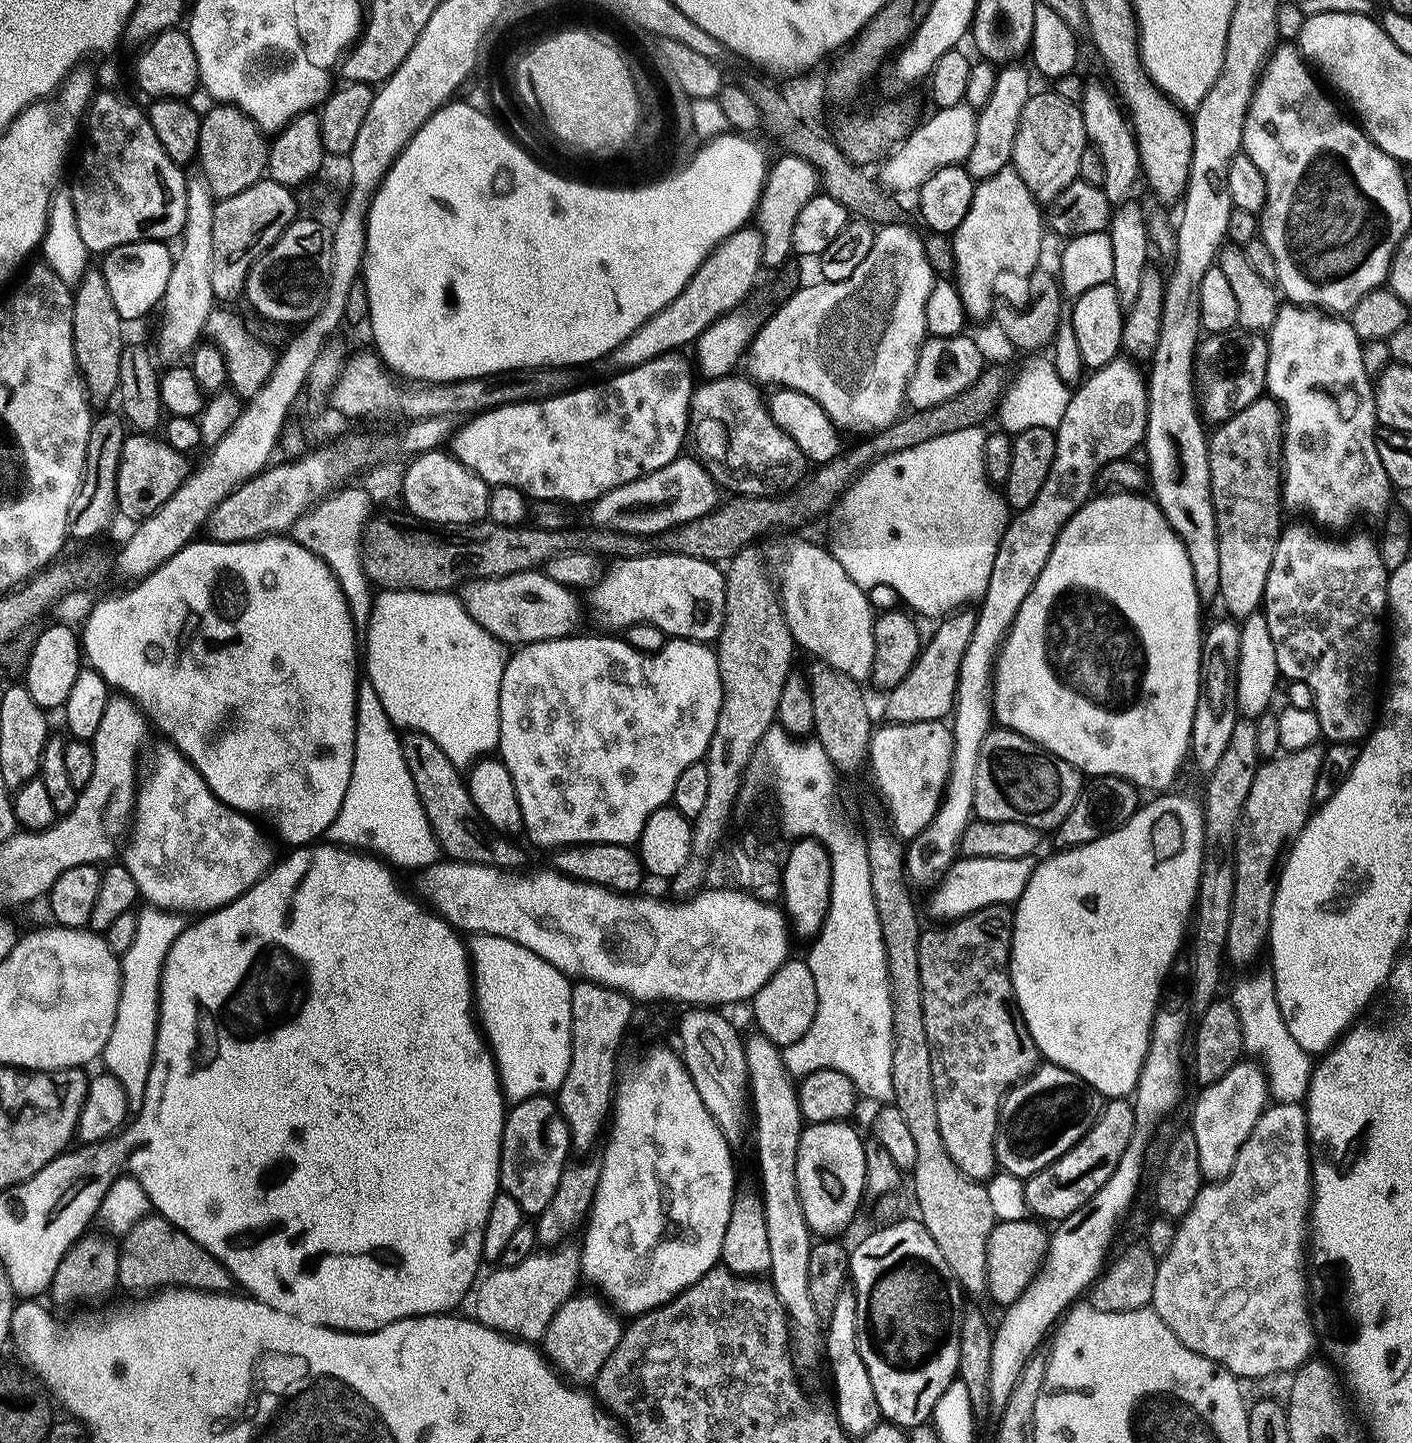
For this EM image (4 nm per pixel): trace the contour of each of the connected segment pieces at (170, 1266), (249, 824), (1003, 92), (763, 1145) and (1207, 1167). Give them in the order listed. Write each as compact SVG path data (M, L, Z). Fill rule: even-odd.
M143 1216L119 1241L119 1287L136 1294L152 1294L165 1288L193 1288L199 1292L228 1292L233 1287L232 1275L190 1234L178 1230L165 1216Z
M164 742L164 745L153 754L152 765L149 766L148 773L145 776L143 773L136 789L136 807L130 821L130 835L122 848L122 863L126 866L126 870L130 870L131 876L134 877L134 882L138 882L138 890L141 897L151 907L163 908L177 914L189 914L188 912L204 914L209 910L223 908L225 904L229 904L231 900L238 898L246 890L250 890L250 886L254 886L254 882L261 880L271 870L274 863L272 844L260 833L260 828L255 823L259 824L251 815L242 813L236 808L231 808L228 804L223 804L210 790L210 786L206 786L202 774L198 774L198 770L194 765L177 748L172 747L171 743Z
M1015 63L1001 67L997 71L994 91L990 93L990 102L986 102L986 106L979 109L976 118L977 134L966 161L969 174L977 182L990 178L994 174L998 174L998 170L1011 165L1014 138L1018 134L1018 122L1022 118L1022 110L1030 95L1030 89L1028 89L1029 69L1020 67L1019 63Z
M753 1034L752 1037L747 1037L744 1040L744 1053L746 1054L746 1066L748 1067L748 1091L750 1093L750 1112L754 1117L754 1132L756 1128L756 1164L760 1167L760 1188L758 1187L759 1195L764 1201L764 1217L766 1218L766 1234L770 1237L770 1283L772 1289L778 1294L778 1298L782 1302L785 1312L788 1314L788 1322L790 1325L790 1340L794 1345L794 1360L801 1369L812 1368L816 1363L821 1363L822 1360L822 1322L818 1318L818 1314L814 1314L814 1306L810 1306L810 1290L806 1286L806 1269L810 1262L810 1250L814 1243L814 1233L808 1229L806 1218L802 1214L802 1206L798 1198L798 1186L796 1185L796 1167L798 1166L798 1142L800 1141L800 1133L802 1131L802 1117L800 1115L800 1107L796 1101L796 1088L794 1087L793 1077L789 1076L788 1071L784 1066L784 1058L781 1049L774 1042L770 1042L770 1038Z
M1255 1062L1236 1064L1218 1082L1205 1084L1199 1091L1200 1097L1192 1108L1190 1131L1198 1142L1198 1166L1202 1166L1205 1181L1211 1182L1220 1180L1234 1166L1242 1142L1250 1138L1270 1097L1264 1071Z

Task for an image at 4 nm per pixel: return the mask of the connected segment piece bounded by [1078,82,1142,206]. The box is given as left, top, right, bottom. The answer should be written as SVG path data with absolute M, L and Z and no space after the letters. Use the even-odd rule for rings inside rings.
M1085 83L1084 93L1079 98L1078 107L1082 114L1082 126L1088 135L1088 144L1095 148L1102 158L1102 187L1106 198L1114 206L1121 205L1133 194L1132 187L1142 176L1140 155L1136 145L1136 135L1132 132L1129 121L1114 99L1113 93L1100 84Z

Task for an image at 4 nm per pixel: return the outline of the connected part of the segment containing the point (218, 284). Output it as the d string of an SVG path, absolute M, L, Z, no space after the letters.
M261 178L254 186L219 201L214 210L214 254L210 270L210 286L213 297L220 302L241 299L244 283L252 263L259 258L283 232L298 218L296 195L293 189L267 178Z

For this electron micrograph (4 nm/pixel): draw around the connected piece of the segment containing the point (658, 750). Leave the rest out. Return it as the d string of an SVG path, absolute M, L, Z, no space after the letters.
M573 634L563 636L557 640L543 640L542 642L534 642L533 644L522 644L515 649L516 652L507 657L502 670L502 686L500 687L500 742L498 745L498 759L506 766L506 770L510 770L510 778L514 778L514 790L518 790L518 806L522 806L522 818L524 819L523 831L528 832L528 836L540 848L548 848L547 850L555 850L558 848L567 848L573 844L626 844L635 845L639 841L642 834L642 826L646 826L646 818L650 814L654 814L654 810L665 807L671 801L674 794L674 782L678 782L678 774L682 774L682 770L686 770L686 766L691 764L699 764L708 755L708 743L714 734L714 726L718 722L718 714L722 706L722 682L718 674L718 662L716 661L716 653L707 643L697 642L694 640L678 640L669 639L668 644L661 646L657 652L643 652L640 648L635 648L632 644L627 644L624 640L615 640L615 635L600 634L604 636L580 636L581 634Z

